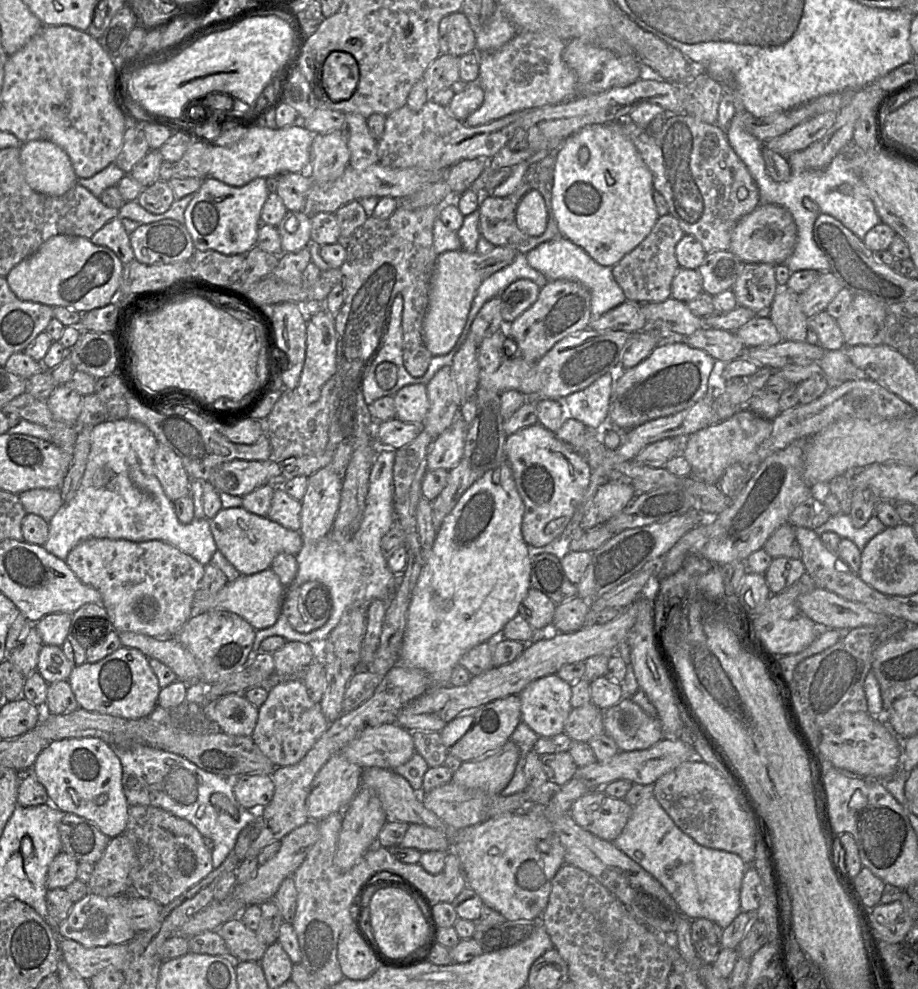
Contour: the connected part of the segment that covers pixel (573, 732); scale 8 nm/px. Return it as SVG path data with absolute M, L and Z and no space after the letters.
M591 702L572 708L565 724L565 733L572 741L588 743L593 737L604 734L602 711Z

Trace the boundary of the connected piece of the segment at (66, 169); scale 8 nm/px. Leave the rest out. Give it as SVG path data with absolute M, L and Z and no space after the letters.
M32 140L20 146L20 162L27 184L35 192L61 196L78 182L67 153L46 140Z

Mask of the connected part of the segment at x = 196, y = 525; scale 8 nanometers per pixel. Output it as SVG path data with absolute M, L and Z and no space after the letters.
M124 418L120 420L107 420L92 427L91 447L84 474L81 478L80 484L74 496L70 499L70 501L64 502L63 505L59 508L59 510L55 513L55 515L48 521L49 534L47 541L45 542L45 544L43 544L44 548L56 557L65 560L69 552L75 546L90 538L125 539L133 542L161 540L174 545L182 552L195 558L204 566L210 563L210 560L214 552L217 550L216 543L210 529L210 520L206 517L194 518L190 523L184 524L178 519L174 507L174 502L171 499L169 499L168 496L165 494L162 485L159 482L159 479L157 478L154 471L153 457L157 447L158 441L156 440L153 433L149 430L149 428L146 427L144 424L129 418Z

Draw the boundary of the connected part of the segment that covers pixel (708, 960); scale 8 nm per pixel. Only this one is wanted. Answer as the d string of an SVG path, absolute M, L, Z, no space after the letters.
M707 918L691 920L691 941L700 957L706 964L713 964L721 948L723 928Z

